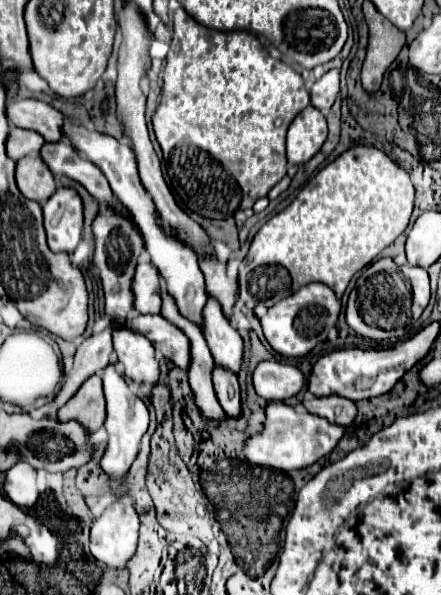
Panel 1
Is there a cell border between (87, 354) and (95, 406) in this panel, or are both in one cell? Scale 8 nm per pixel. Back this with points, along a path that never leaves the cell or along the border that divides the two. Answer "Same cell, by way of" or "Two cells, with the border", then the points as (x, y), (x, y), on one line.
Two cells, with the border (58, 409), (72, 398), (72, 395), (76, 393), (80, 385), (88, 377), (101, 373)

